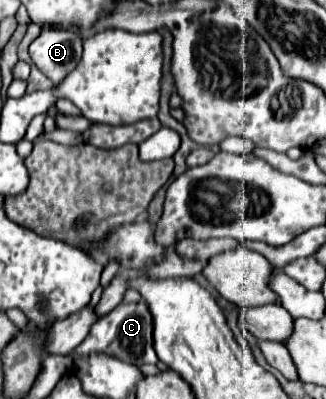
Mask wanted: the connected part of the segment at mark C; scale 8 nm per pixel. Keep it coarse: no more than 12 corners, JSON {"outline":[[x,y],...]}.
{"outline":[[145,301],[99,317],[77,355],[157,363]]}

